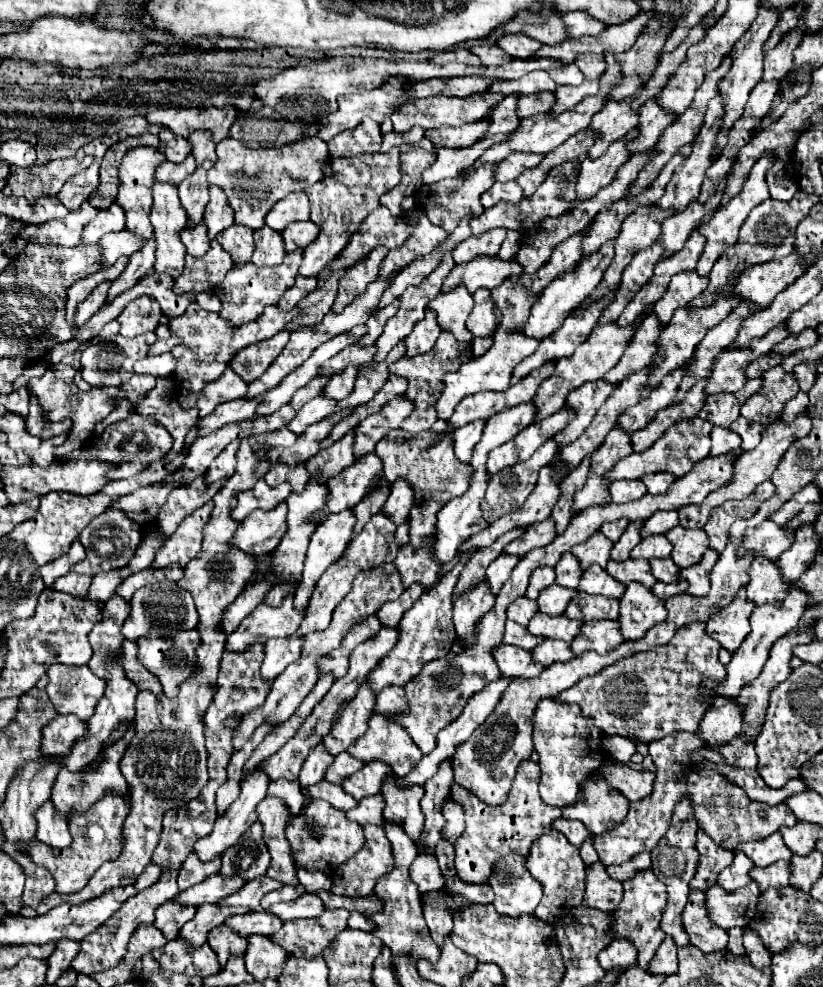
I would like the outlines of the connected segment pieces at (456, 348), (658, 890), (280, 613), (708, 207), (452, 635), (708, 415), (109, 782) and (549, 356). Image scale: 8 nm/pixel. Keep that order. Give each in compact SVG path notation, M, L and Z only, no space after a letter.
M442 332L440 338L436 340L432 352L426 352L424 356L414 356L412 360L400 358L398 362L390 364L390 368L388 368L390 374L396 374L396 376L408 380L408 390L404 392L404 396L414 402L414 410L406 418L406 422L402 424L402 428L406 428L410 434L416 436L418 432L428 430L438 420L434 406L436 406L436 396L440 396L440 378L444 374L448 374L448 372L454 372L456 368L460 368L460 364L468 362L470 358L472 358L470 344L460 344L454 336L448 336L448 332Z
M646 868L644 872L638 872L632 880L622 882L624 884L624 898L618 906L618 910L614 912L614 932L616 938L626 938L632 940L638 948L638 966L648 968L648 962L652 960L652 956L656 954L660 942L664 940L664 932L660 928L660 921L663 908L666 904L666 886L658 880L656 874L652 872L652 868Z
M292 596L284 600L280 608L268 608L258 604L254 612L242 620L242 624L228 636L226 650L244 652L254 644L266 644L270 638L286 638L296 632L302 624L304 612L292 608Z
M722 180L716 196L712 196L712 200L708 200L708 204L696 204L696 200L694 200L684 212L680 212L680 216L670 216L662 222L662 232L656 238L656 242L662 244L662 248L664 248L662 258L670 258L676 252L680 252L680 248L688 240L690 232L696 228L698 220L704 216L710 216L710 212L718 210L720 196L724 192L724 184L726 184L726 180Z
M466 552L464 556L460 556L460 562L448 574L444 574L438 584L434 584L428 592L424 592L420 596L420 600L412 606L412 610L408 610L402 616L402 620L398 624L396 646L368 674L368 684L374 694L378 694L386 686L408 684L412 678L416 678L420 674L424 664L428 664L430 660L442 658L450 652L450 648L456 640L456 632L454 632L454 624L452 624L452 590L460 576L460 570L464 568L464 564L468 562L470 556L472 556L472 552Z
M754 378L754 380L748 380L744 384L744 388L738 392L718 393L716 396L708 396L698 416L712 422L714 426L728 428L740 416L742 402L748 400L760 388L760 384L762 384L762 380Z
M130 728L130 732L126 732L124 740L112 744L106 750L106 758L100 762L100 766L96 770L86 770L86 772L68 772L66 768L60 770L60 774L56 778L56 784L52 786L52 800L56 804L56 810L62 816L68 816L68 814L74 814L74 812L84 812L88 808L88 804L94 804L96 800L100 800L108 788L116 794L126 796L126 780L124 780L124 776L118 768L118 762L120 762L120 756L124 754L126 746L130 744L132 736L134 736L134 730Z
M602 300L600 304L596 304L596 308L588 308L588 312L580 312L580 316L576 316L572 312L572 316L568 316L568 320L564 320L564 324L562 324L560 332L556 332L556 336L542 340L540 346L536 348L536 352L532 356L528 356L528 360L522 360L518 364L518 368L514 368L512 384L518 384L532 370L544 366L546 362L556 362L560 358L572 356L576 350L576 344L582 344L590 336L592 328L596 326L596 320L600 318L600 312L604 310L606 304L608 304L608 300Z

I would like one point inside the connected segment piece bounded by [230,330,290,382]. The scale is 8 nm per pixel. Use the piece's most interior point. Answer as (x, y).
(251, 362)

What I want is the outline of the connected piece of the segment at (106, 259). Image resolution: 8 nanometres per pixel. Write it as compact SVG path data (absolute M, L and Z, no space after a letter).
M122 230L116 234L102 236L98 240L98 246L102 248L100 264L112 266L120 256L132 256L140 248L140 240L136 240L136 236L132 236L132 232Z

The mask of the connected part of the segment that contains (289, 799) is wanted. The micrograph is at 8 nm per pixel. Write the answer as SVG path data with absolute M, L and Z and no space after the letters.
M284 778L274 780L268 786L268 794L270 796L280 796L288 804L290 812L294 812L294 814L298 814L304 806L304 796L300 792L298 780L284 780Z

